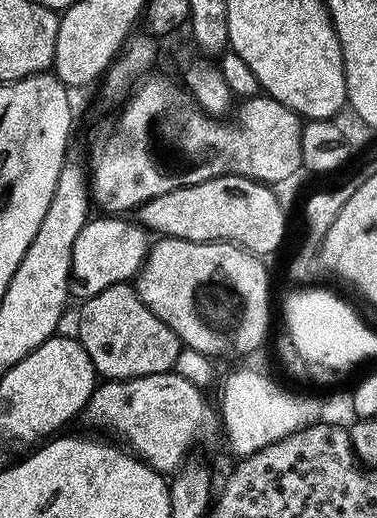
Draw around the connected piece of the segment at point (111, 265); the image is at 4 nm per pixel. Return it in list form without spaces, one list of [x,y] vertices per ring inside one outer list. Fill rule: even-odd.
[[[127,217],[99,218],[103,219],[88,221],[73,241],[69,291],[79,301],[101,293],[101,289],[109,289],[109,285],[134,280],[147,257],[149,235],[139,223]]]

